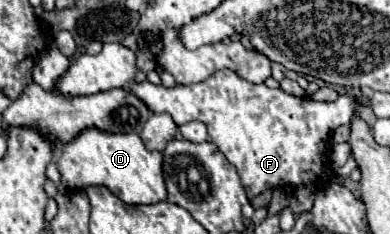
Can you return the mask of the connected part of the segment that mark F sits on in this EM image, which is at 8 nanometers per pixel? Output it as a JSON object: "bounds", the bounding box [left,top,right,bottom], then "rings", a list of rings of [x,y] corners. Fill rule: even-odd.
{"bounds":[130,69,370,199],"rings":[[[230,69],[216,71],[196,85],[154,85],[150,81],[130,81],[130,93],[140,97],[152,113],[168,113],[176,125],[200,121],[208,127],[212,141],[224,157],[236,167],[248,199],[274,187],[322,185],[330,181],[330,173],[322,173],[328,165],[328,139],[340,125],[350,125],[360,105],[370,107],[366,95],[342,93],[336,103],[316,103],[306,97],[294,97],[282,89],[270,89],[244,81]]]}

